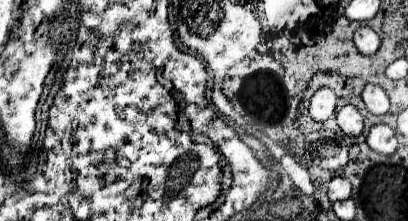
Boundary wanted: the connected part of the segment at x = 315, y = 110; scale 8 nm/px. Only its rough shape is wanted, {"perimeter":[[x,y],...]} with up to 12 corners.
{"perimeter":[[329,88],[313,94],[309,116],[325,122],[335,114],[337,96]]}

